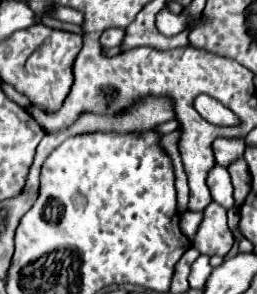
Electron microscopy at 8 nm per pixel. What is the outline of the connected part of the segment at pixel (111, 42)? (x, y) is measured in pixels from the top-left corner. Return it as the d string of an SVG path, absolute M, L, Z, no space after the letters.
M108 28L102 32L100 36L100 46L104 50L108 48L118 48L120 42L122 42L122 36L124 36L124 30L122 28Z

